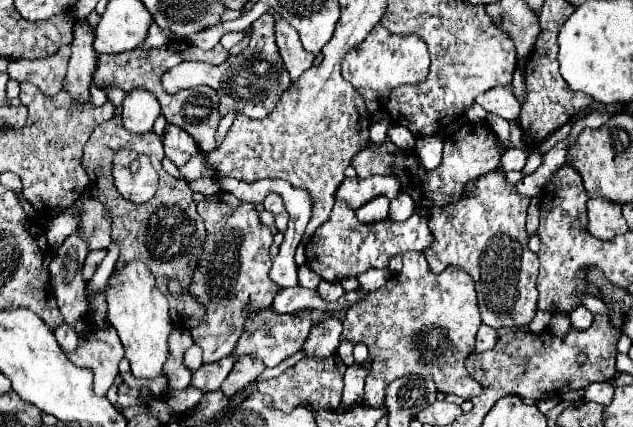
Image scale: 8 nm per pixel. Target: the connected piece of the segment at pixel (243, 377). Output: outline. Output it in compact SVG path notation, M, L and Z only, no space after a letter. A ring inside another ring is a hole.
M241 358L239 362L235 362L233 370L229 372L229 376L225 378L225 382L221 384L221 392L231 398L237 390L249 386L255 382L255 378L265 370L263 364L259 364L259 360L255 358Z

